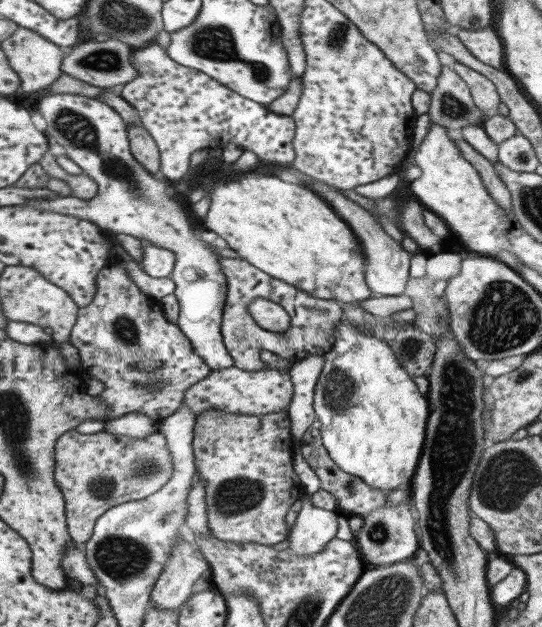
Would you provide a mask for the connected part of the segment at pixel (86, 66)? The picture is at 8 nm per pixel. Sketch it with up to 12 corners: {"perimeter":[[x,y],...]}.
{"perimeter":[[85,39],[66,51],[63,69],[97,87],[138,78],[133,49]]}

